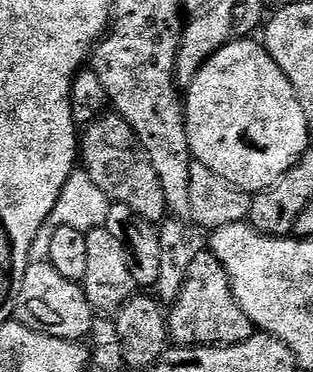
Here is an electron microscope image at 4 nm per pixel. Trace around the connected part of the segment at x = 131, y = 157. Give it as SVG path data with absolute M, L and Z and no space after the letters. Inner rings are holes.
M105 112L96 122L90 123L79 139L78 154L83 169L112 202L134 208L134 212L138 212L138 216L147 222L160 224L165 221L168 205L158 180L158 172L154 172L154 164L150 164L150 156L140 147L138 136L130 124L126 124L119 114Z

